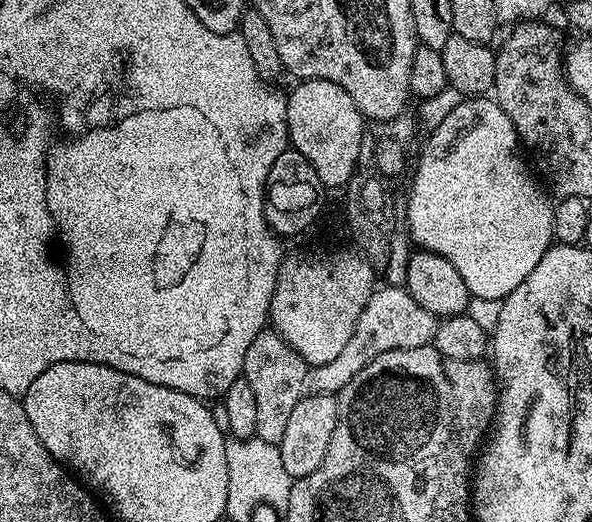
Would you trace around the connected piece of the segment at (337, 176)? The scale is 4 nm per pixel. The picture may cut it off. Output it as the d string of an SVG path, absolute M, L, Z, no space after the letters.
M304 79L294 85L296 87L287 95L287 133L290 146L300 151L309 165L313 165L324 188L346 188L351 176L356 174L355 162L363 151L365 120L362 113L357 105L353 105L353 97L349 97L349 93L341 89L341 85L333 85L333 81Z

